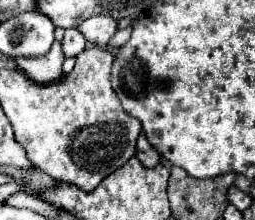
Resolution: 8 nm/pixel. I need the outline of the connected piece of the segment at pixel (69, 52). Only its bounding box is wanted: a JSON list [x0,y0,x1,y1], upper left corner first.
[61,28,87,58]

